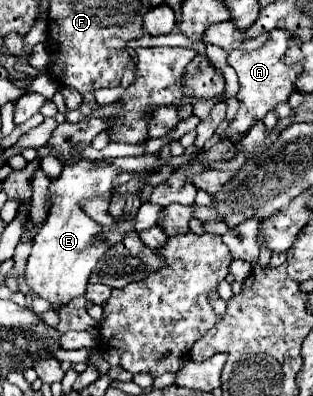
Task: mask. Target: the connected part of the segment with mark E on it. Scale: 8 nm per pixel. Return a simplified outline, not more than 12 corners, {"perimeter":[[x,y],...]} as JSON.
{"perimeter":[[73,153],[51,183],[25,267],[31,293],[67,307],[109,249],[81,199],[109,197],[115,167]]}

